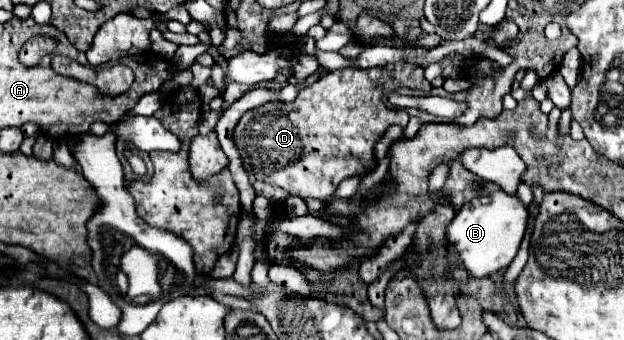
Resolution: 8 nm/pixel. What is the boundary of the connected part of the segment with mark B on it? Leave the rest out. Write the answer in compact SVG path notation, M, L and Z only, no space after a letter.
M495 191L487 197L475 197L463 209L457 211L455 219L447 225L447 261L451 267L463 265L467 275L483 279L505 269L521 245L527 221L527 207L509 193Z

